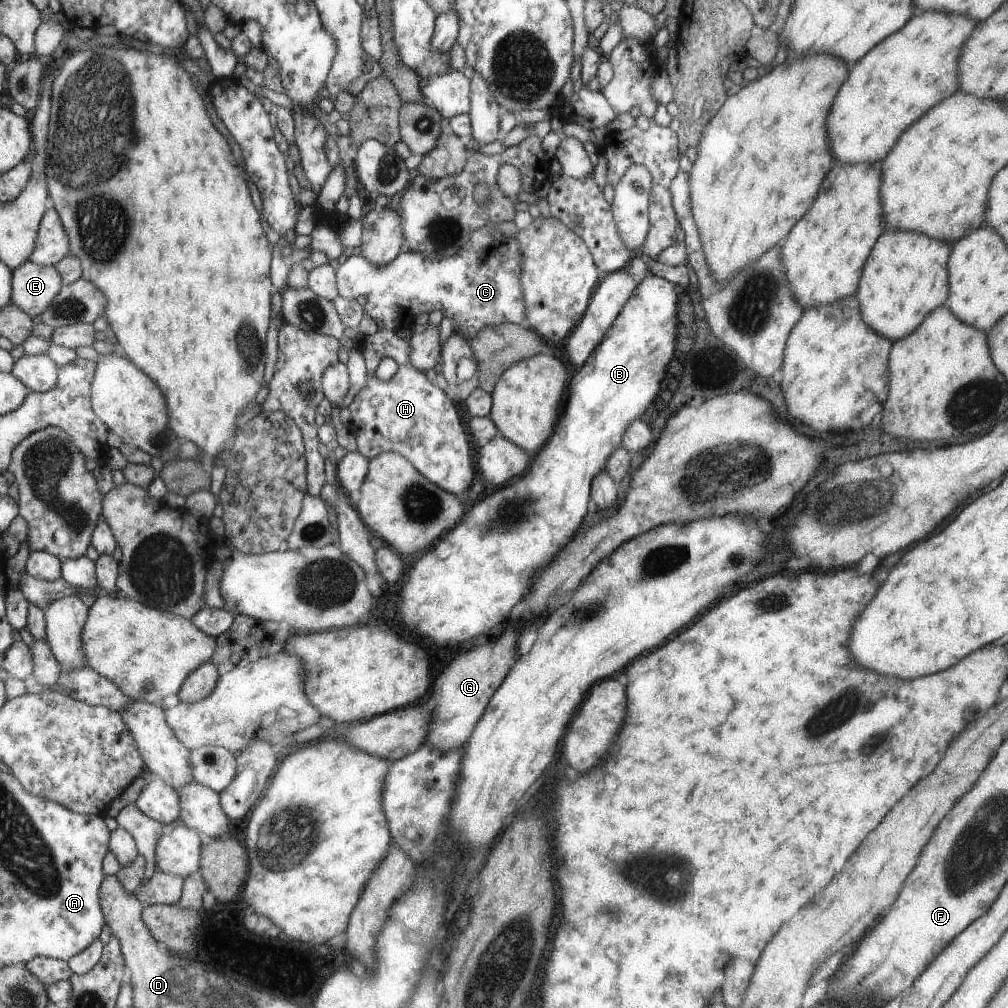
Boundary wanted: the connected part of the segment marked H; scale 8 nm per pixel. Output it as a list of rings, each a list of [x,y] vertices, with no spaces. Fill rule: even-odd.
[[[378,329],[372,335],[361,336],[359,347],[365,358],[368,380],[348,406],[357,451],[367,459],[388,451],[401,453],[413,461],[425,477],[455,495],[472,486],[474,462],[460,416],[440,387],[430,383],[425,372],[412,364],[409,341],[398,337],[397,330]],[[384,356],[392,356],[399,366],[398,372],[386,382],[374,376]]]

